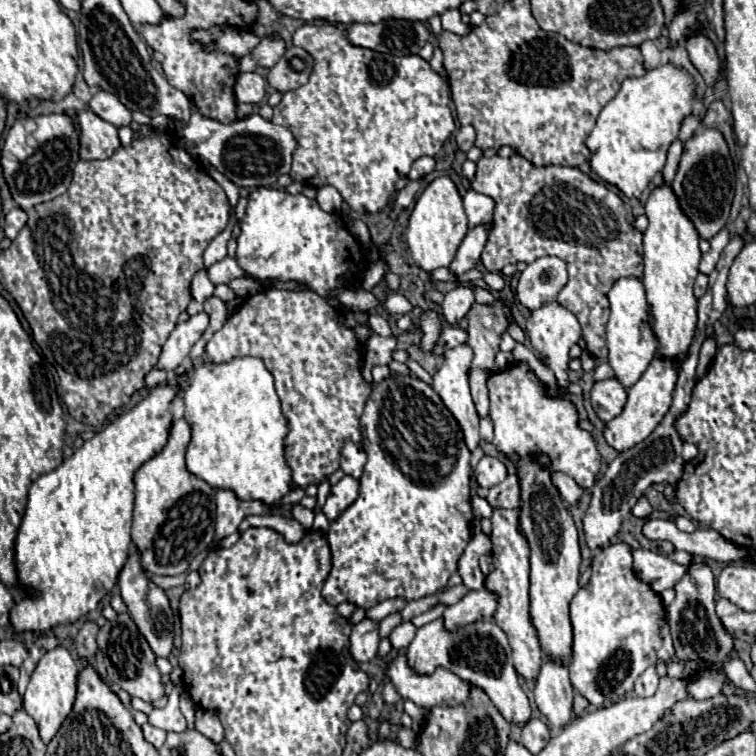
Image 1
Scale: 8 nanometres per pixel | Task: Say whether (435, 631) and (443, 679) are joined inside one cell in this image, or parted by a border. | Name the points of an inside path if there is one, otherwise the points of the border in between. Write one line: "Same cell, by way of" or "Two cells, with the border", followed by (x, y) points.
Two cells, with the border (414, 668), (418, 674), (430, 675), (436, 671), (436, 668), (442, 667), (450, 670), (450, 672), (459, 676), (462, 680), (469, 682), (469, 685)

